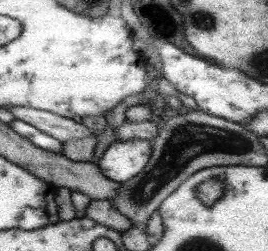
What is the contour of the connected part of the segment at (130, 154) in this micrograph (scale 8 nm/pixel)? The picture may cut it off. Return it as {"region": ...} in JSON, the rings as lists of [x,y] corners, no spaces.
{"region":[[[142,140],[114,141],[95,160],[98,170],[112,182],[124,182],[140,172],[151,155],[151,144]]]}

